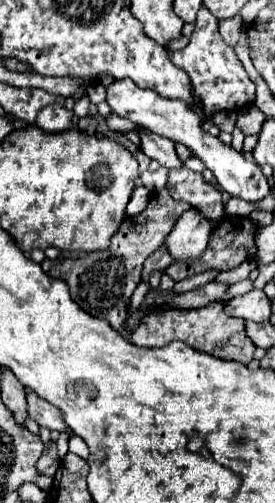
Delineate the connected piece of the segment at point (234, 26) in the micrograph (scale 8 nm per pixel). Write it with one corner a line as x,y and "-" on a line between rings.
235,16
231,20
223,20
219,22
219,32
223,36
223,40
227,42
227,46
235,48
235,44
239,42
239,34
241,34
241,16

